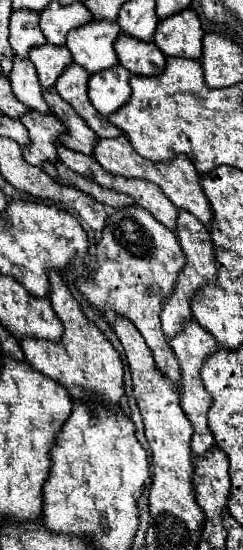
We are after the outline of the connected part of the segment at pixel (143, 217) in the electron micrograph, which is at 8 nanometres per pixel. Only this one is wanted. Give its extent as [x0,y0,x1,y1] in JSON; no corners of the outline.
[77,206,185,384]

